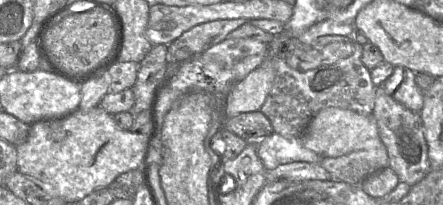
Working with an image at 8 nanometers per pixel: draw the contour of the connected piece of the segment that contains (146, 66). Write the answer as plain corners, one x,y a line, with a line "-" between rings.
154,44
139,63
136,82
132,87
135,102
130,112
134,115
147,110
155,100
155,93
166,79
168,64
168,45

